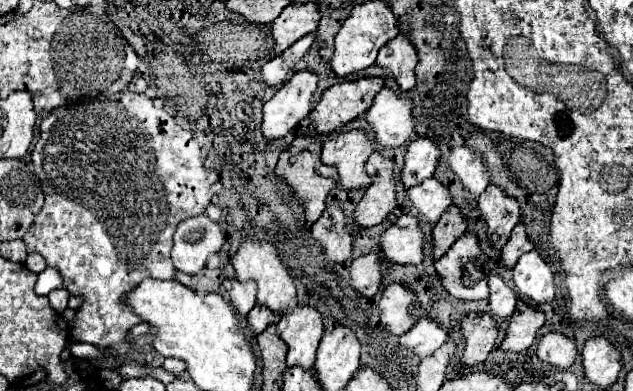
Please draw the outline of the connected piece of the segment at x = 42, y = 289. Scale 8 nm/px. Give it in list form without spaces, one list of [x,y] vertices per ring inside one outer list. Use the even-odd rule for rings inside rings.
[[[46,267],[40,275],[38,275],[38,281],[36,281],[36,293],[38,295],[48,295],[50,291],[54,289],[60,289],[64,287],[64,281],[62,281],[62,275],[56,267]]]

